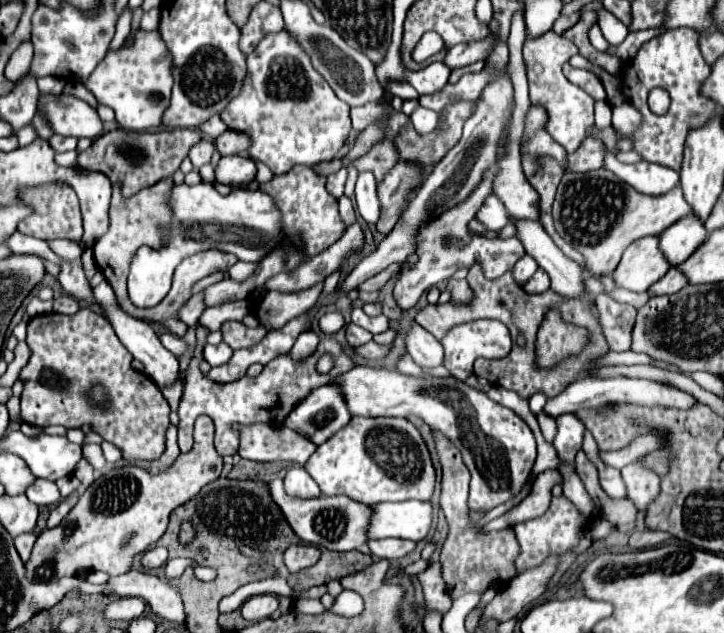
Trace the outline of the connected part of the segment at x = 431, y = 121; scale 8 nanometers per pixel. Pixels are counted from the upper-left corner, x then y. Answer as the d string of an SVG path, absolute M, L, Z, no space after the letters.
M418 105L418 109L414 109L414 113L410 115L414 127L420 131L420 133L426 133L426 131L432 131L436 127L436 121L438 121L438 115L434 111L428 111L428 109L422 109Z

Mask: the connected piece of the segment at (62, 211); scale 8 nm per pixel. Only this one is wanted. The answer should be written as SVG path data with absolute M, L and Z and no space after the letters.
M48 183L46 187L34 187L34 191L26 191L22 195L24 203L30 203L34 207L34 215L26 217L20 225L18 231L24 235L32 235L38 239L70 239L70 241L80 241L74 237L82 237L82 217L80 217L80 205L74 189L66 183Z

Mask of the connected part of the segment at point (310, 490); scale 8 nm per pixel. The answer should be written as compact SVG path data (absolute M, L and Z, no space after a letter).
M292 467L292 469L288 469L286 477L284 477L284 487L286 487L288 495L302 497L302 499L320 495L318 485L314 483L314 479L308 475L308 471L304 467Z

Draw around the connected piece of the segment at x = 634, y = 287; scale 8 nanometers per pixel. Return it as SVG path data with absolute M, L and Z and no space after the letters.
M648 235L634 241L622 255L620 265L614 271L618 287L628 291L648 291L670 269L668 259L660 249L660 235Z

